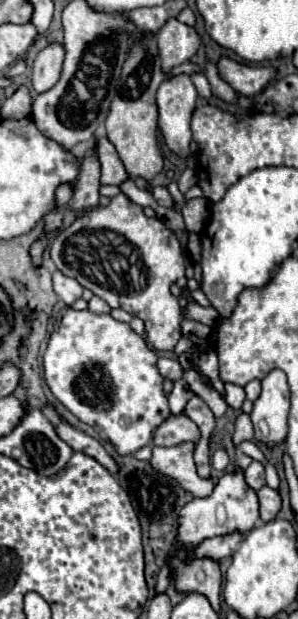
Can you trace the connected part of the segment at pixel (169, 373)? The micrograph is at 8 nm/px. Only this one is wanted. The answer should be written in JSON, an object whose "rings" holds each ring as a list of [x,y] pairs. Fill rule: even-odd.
{"rings":[[[159,357],[157,359],[157,369],[161,371],[161,375],[169,381],[179,381],[183,377],[183,367],[179,365],[177,359],[169,359],[169,357]]]}

